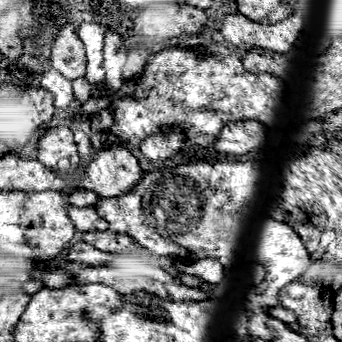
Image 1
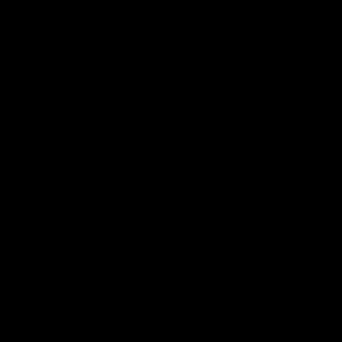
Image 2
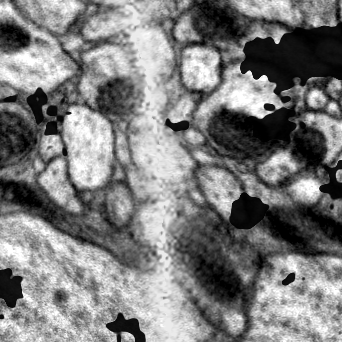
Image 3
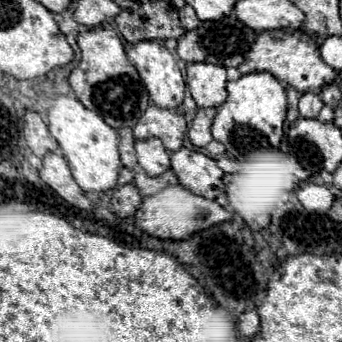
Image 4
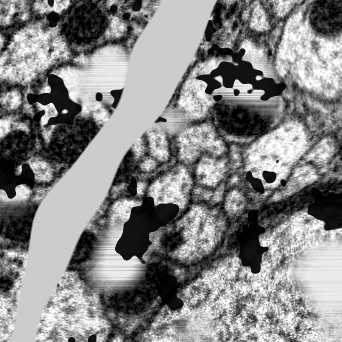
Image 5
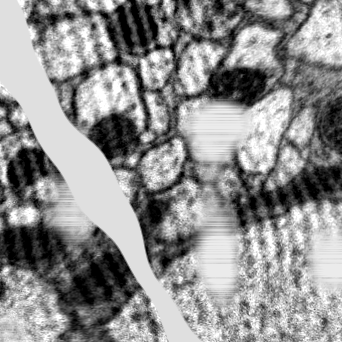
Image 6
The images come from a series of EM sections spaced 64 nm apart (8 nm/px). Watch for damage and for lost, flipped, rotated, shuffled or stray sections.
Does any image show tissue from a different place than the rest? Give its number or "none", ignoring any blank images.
1

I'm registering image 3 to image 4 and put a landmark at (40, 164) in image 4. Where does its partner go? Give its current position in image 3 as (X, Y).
(42, 167)

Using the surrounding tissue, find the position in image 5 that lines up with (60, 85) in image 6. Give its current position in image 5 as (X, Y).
(22, 89)

